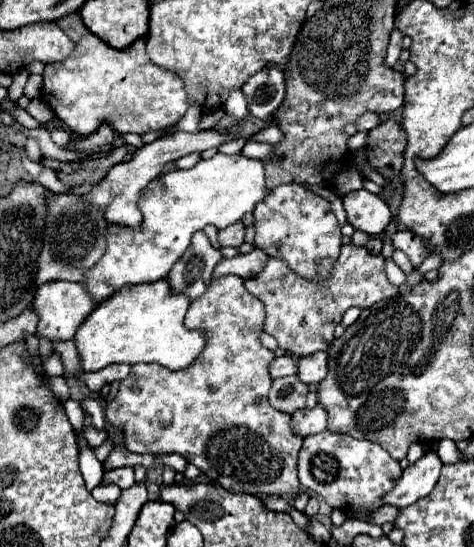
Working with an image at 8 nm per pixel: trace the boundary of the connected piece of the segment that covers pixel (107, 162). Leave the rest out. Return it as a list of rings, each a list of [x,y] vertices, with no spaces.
[[[116,147],[116,149],[110,151],[110,155],[106,155],[102,159],[90,159],[90,161],[86,161],[86,165],[82,169],[78,169],[76,173],[72,173],[72,175],[60,173],[60,171],[56,175],[62,181],[62,185],[66,185],[66,189],[98,183],[98,181],[102,181],[102,177],[108,173],[108,169],[114,163],[124,161],[124,155],[126,155],[126,147]]]

